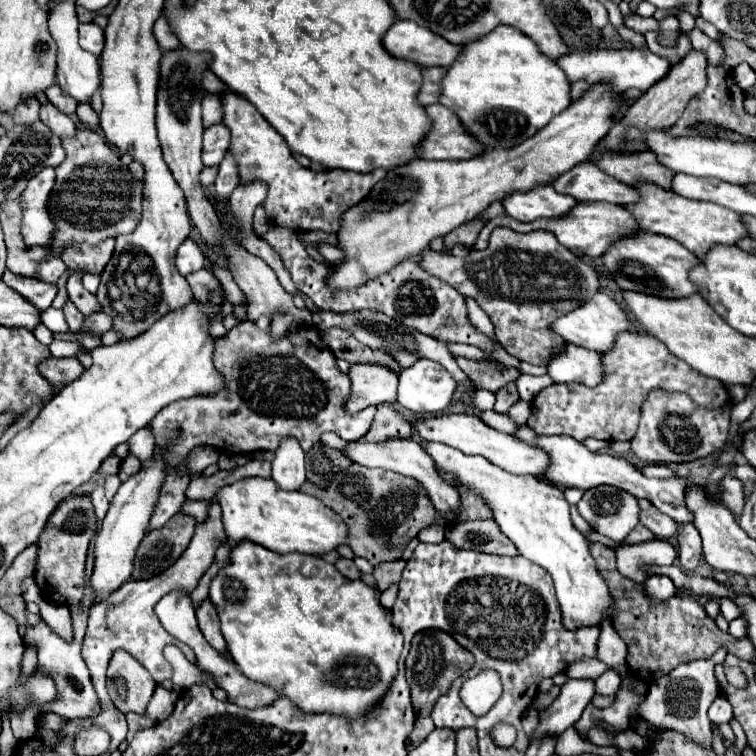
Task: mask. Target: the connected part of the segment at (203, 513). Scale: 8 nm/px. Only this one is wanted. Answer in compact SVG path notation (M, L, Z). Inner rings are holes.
M186 500L180 508L182 514L190 514L194 520L196 520L196 526L204 524L206 522L206 516L208 516L208 502L202 502L202 500Z

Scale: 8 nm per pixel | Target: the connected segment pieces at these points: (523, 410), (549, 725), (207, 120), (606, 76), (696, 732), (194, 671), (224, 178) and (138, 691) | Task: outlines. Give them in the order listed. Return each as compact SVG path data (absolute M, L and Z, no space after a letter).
M518 400L518 402L510 408L508 416L510 416L512 420L516 420L518 424L526 424L526 420L528 420L528 416L530 416L530 404L524 402L524 400Z
M566 680L558 698L540 716L540 724L532 738L542 734L562 734L582 716L582 710L590 704L594 694L594 680Z
M206 94L202 100L202 120L204 128L210 128L212 124L218 124L222 120L222 108L220 108L220 98L214 94Z
M596 48L596 50L572 50L564 56L558 56L554 60L566 74L568 82L574 84L578 80L586 80L590 86L594 84L608 84L612 92L622 94L624 90L636 88L640 92L646 92L656 80L666 76L670 62L666 58L656 56L650 50L636 50L636 48Z
M692 660L676 666L670 674L662 676L650 686L644 704L638 708L640 716L660 730L676 730L700 746L712 746L712 724L706 712L720 694L714 666L716 660Z
M166 646L164 656L172 664L172 682L176 692L182 692L198 682L198 668L190 660L186 660L186 656L176 646Z
M230 152L226 154L226 158L222 160L220 168L218 168L218 176L214 182L214 188L218 192L218 198L226 200L238 186L238 170L234 164L234 158L230 156Z
M116 650L108 664L106 688L120 712L144 714L156 682L126 650Z

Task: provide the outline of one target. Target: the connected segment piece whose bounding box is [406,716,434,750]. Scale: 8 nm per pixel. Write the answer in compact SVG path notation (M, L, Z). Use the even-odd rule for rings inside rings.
M426 716L426 718L418 718L416 720L416 724L414 724L414 730L410 732L410 736L408 736L408 750L412 750L412 748L416 748L430 732L434 730L434 722L432 722L432 718L430 716Z

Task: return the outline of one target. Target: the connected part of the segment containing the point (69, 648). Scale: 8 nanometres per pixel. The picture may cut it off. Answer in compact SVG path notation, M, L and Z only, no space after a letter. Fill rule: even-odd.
M90 606L72 612L70 618L72 618L74 636L72 636L70 642L64 640L62 636L58 636L44 620L30 626L24 634L24 642L32 644L32 648L36 650L36 656L38 656L38 668L36 670L42 672L42 674L48 674L54 680L56 690L58 690L56 700L42 704L42 710L56 712L64 718L86 718L86 716L96 716L98 714L98 698L96 698L96 692L92 688L88 668L86 668L84 660L80 656L84 634L86 634L86 628L88 628L88 610L90 610Z

